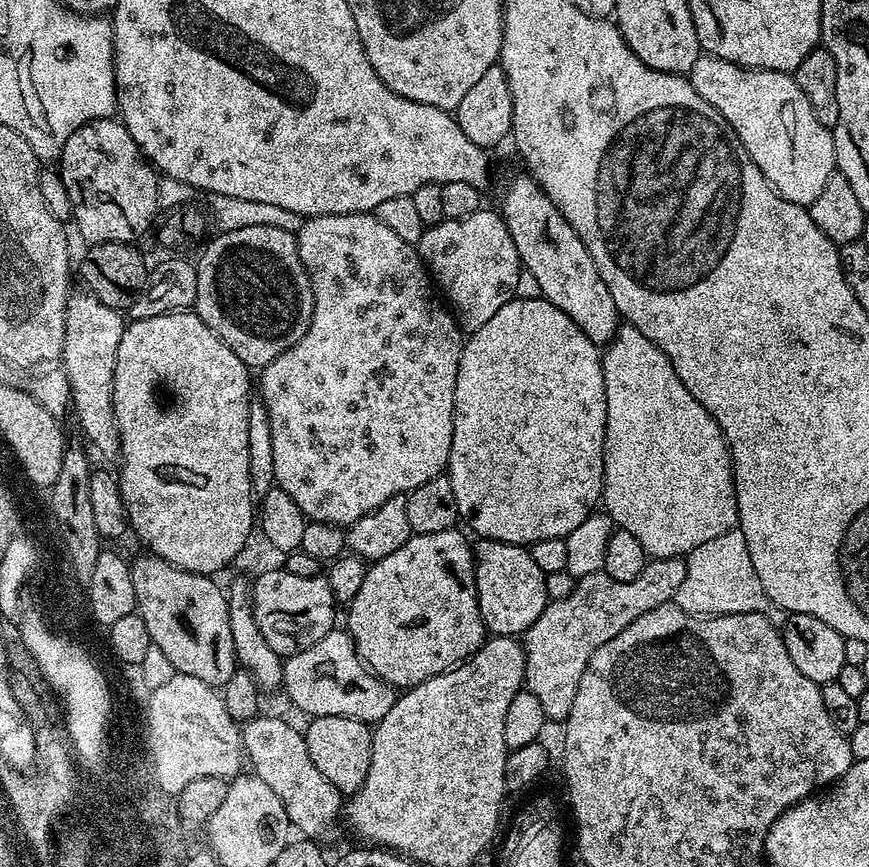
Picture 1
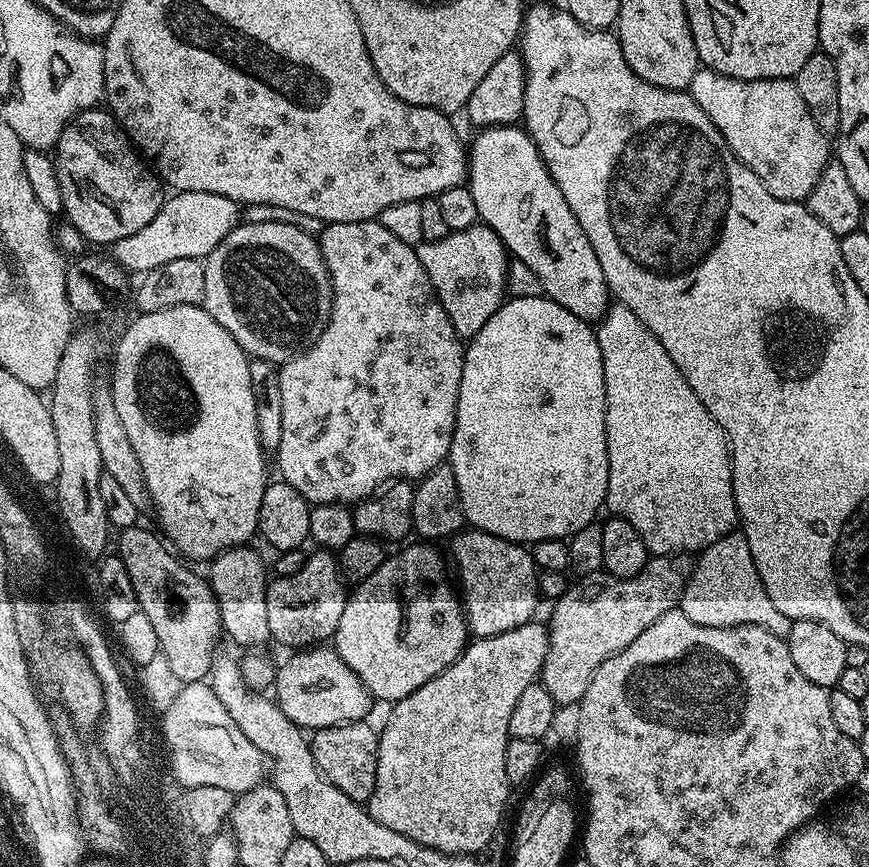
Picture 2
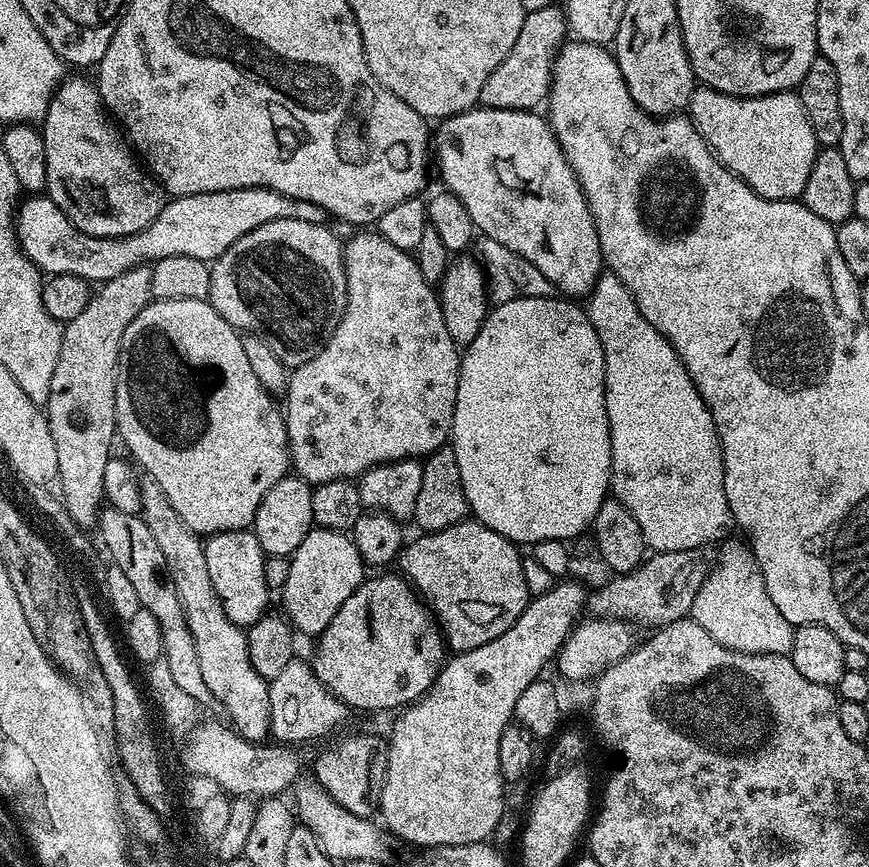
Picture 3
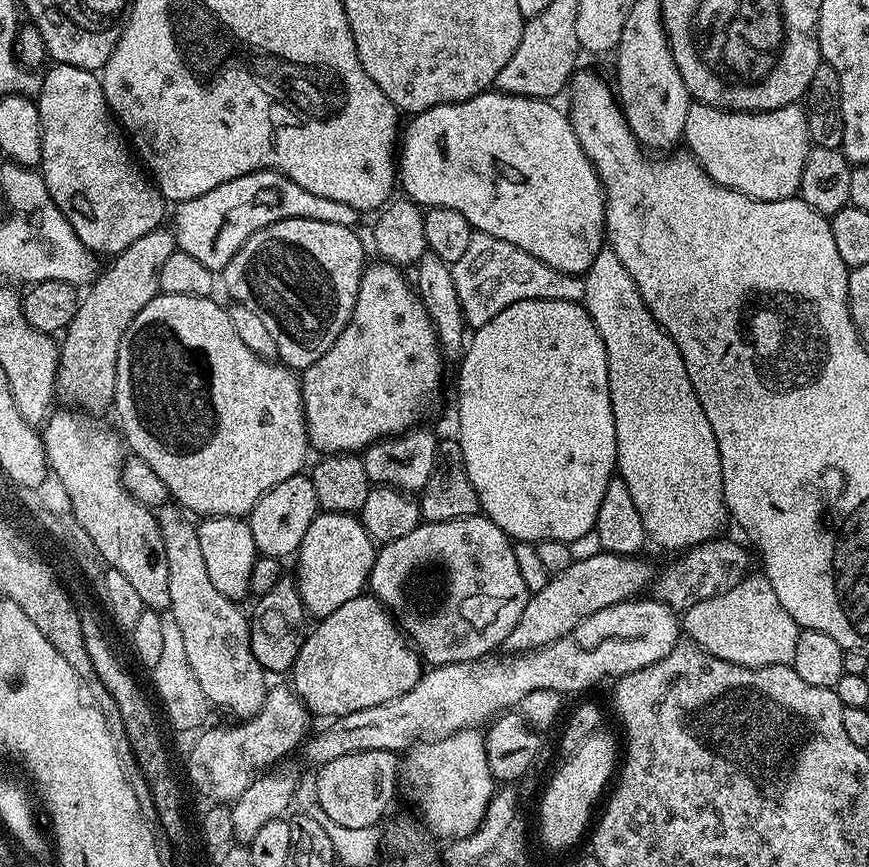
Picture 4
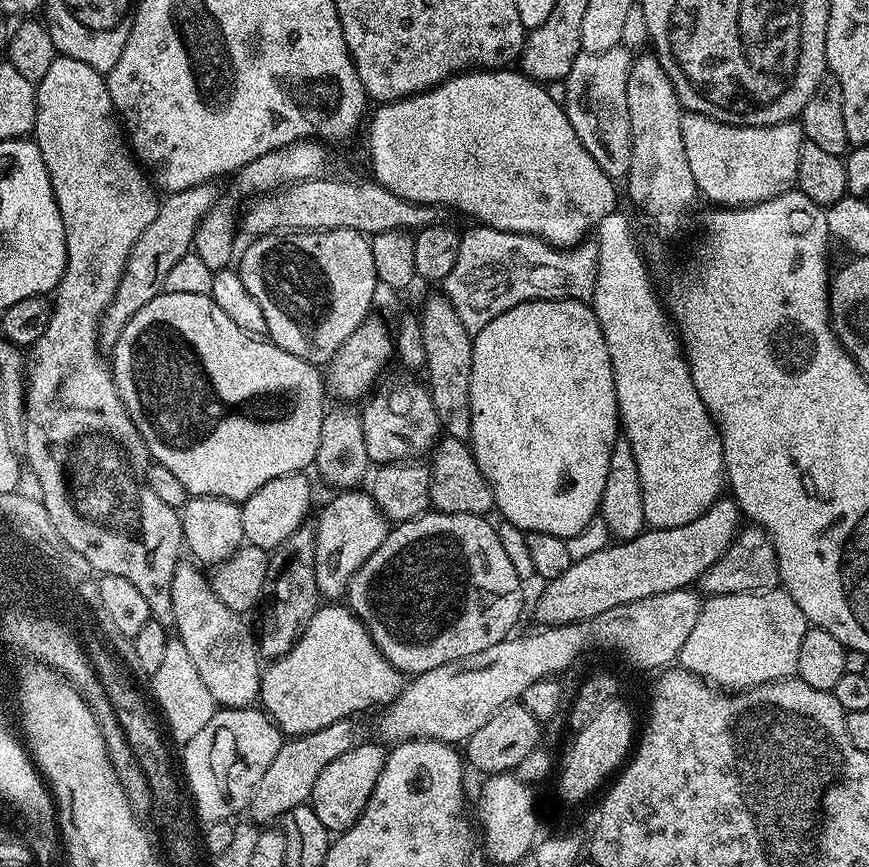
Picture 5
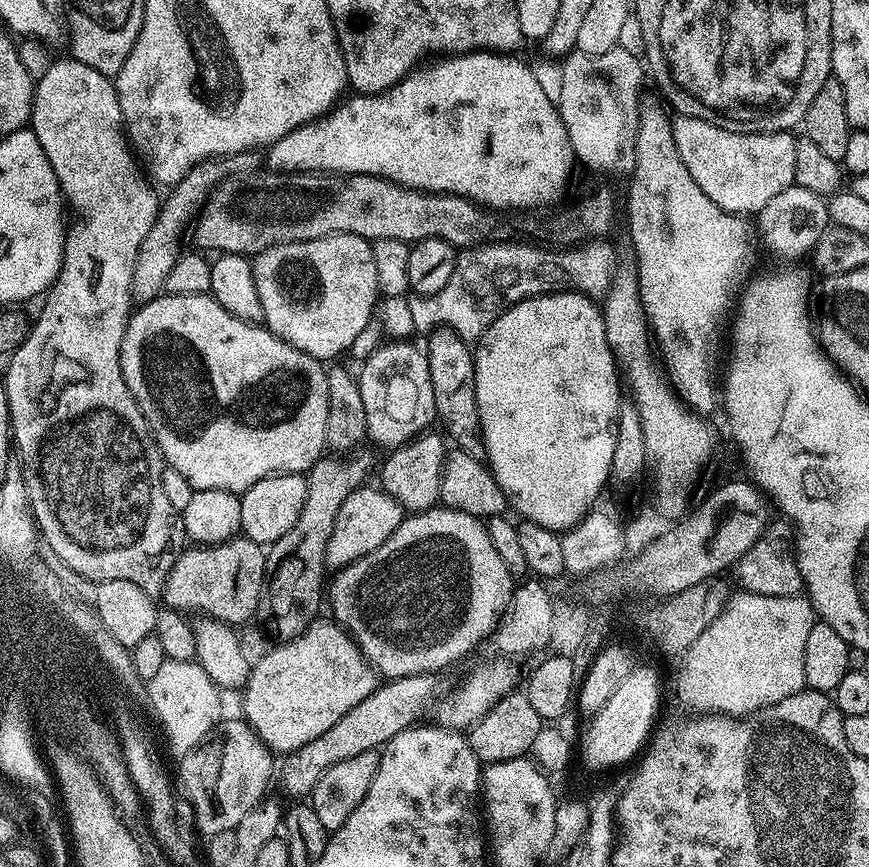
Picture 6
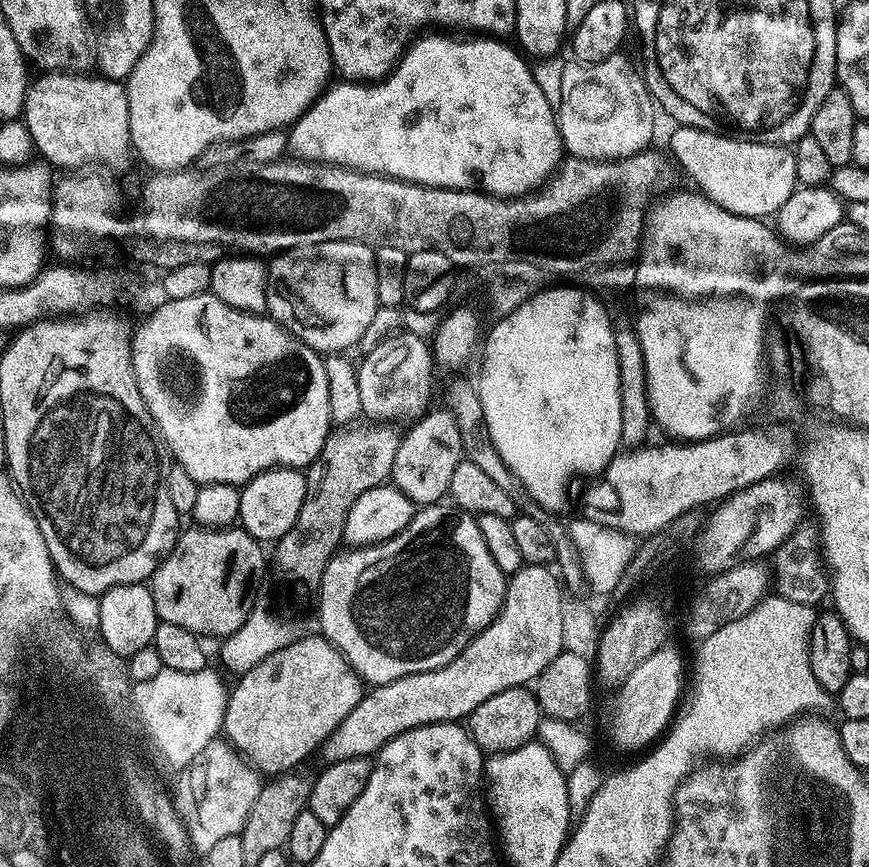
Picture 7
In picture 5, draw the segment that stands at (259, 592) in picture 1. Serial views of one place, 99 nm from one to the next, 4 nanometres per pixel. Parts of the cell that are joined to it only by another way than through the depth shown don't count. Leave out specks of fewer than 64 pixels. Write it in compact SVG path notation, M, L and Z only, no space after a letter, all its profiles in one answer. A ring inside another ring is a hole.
M340 490L333 496L336 497L321 510L320 517L314 523L314 574L321 597L336 602L347 593L348 583L364 565L366 558L370 558L370 554L382 546L388 537L390 524L363 490Z

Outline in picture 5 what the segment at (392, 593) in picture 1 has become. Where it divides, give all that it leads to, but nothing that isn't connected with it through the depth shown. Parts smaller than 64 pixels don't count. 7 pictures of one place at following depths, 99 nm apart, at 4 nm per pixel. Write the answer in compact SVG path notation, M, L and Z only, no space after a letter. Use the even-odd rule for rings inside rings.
M336 602L327 606L316 609L314 618L310 618L306 630L298 638L295 646L279 660L273 660L267 665L260 681L258 700L263 711L276 721L281 733L289 737L305 736L314 730L322 730L339 720L355 717L355 712L364 712L375 704L387 706L399 698L406 683L405 673L399 672L384 657L368 633L368 627L357 618L351 608Z

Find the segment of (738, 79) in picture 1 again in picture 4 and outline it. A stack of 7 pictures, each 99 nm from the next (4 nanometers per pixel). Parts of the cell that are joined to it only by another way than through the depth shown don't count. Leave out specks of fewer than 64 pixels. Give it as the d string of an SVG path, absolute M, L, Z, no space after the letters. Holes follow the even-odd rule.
M689 103L684 123L683 143L703 166L704 173L715 184L746 194L755 200L791 200L799 193L802 170L810 151L808 127L803 107L799 103L787 104L769 112L733 112L709 104Z

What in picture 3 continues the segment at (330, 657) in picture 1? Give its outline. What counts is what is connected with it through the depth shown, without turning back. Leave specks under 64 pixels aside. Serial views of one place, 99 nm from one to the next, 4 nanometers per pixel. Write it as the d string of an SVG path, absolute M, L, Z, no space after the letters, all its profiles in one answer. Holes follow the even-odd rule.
M293 658L278 674L278 678L270 681L270 736L273 741L284 746L301 746L307 740L320 740L327 732L332 732L350 715L347 704L339 700L328 687L322 683L307 663L300 658Z

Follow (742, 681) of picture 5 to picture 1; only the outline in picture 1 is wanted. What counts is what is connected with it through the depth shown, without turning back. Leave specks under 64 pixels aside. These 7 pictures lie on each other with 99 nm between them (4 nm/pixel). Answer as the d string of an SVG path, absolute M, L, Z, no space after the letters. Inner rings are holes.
M739 527L732 528L726 534L718 534L718 538L688 553L686 576L682 578L682 586L678 586L674 603L692 616L760 612L778 629L783 629L789 618L789 613L770 602L762 582L758 582L754 562L750 562L750 546L746 546L746 538L740 533Z

